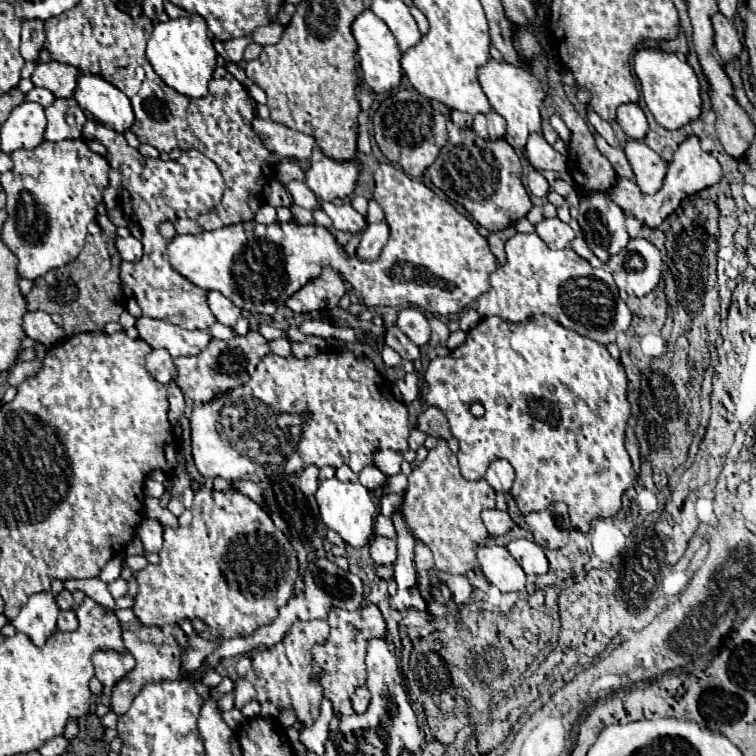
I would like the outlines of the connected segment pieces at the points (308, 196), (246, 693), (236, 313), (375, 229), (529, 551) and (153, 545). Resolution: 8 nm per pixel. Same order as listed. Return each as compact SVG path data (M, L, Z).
M296 179L290 181L290 183L288 183L288 191L292 193L292 199L294 199L296 205L300 205L300 207L304 207L304 209L314 209L314 207L318 207L316 197L312 195L312 191L308 191L308 187L304 187L302 181L296 181Z
M238 679L238 681L236 681L234 693L236 693L234 705L236 705L238 709L242 709L242 707L244 707L246 703L250 703L252 699L256 699L256 691L254 691L254 687L252 687L246 679Z
M218 291L208 293L208 305L210 305L210 311L216 317L216 321L222 325L232 327L240 317L240 309L228 297L224 297Z
M372 223L364 233L362 233L362 241L356 249L356 257L362 261L374 261L378 259L384 243L388 241L388 223Z
M516 539L508 545L510 555L520 563L526 575L544 575L548 571L548 559L544 549L528 539Z
M144 519L144 521L138 525L136 535L138 535L138 537L142 539L142 543L144 543L144 555L162 549L162 533L164 533L164 527L162 527L158 521L154 521L154 519Z

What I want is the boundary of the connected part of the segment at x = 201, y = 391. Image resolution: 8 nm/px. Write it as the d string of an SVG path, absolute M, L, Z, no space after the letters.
M252 329L246 335L236 335L228 341L212 339L210 345L200 355L174 359L176 383L182 389L182 393L186 397L190 397L194 403L208 403L208 401L220 397L222 393L244 385L250 379L252 371L256 369L258 361L266 353L270 353L268 341L258 331L252 331Z

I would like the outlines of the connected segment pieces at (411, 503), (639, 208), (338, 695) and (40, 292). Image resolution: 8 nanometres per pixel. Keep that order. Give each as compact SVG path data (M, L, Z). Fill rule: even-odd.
M440 439L438 447L430 449L428 457L408 475L402 515L412 535L434 553L438 571L464 575L466 571L478 567L476 549L488 543L488 531L480 519L480 513L496 507L494 497L496 493L484 479L466 481L460 475L456 455L450 451L448 441Z
M692 135L686 141L682 141L680 147L676 149L674 159L668 165L668 173L666 173L664 185L662 185L662 189L658 193L644 195L636 183L618 177L616 185L610 189L610 197L616 201L616 205L620 205L632 217L640 219L646 227L658 227L672 211L678 209L680 201L684 197L688 197L688 193L698 193L698 191L702 191L702 189L706 189L710 185L716 185L720 179L722 179L722 167L720 167L720 163L710 153L702 151L700 139Z
M366 605L356 611L332 609L326 621L330 625L330 635L324 643L312 647L312 663L322 669L318 683L324 689L324 697L332 701L334 713L340 715L340 703L350 699L354 695L354 689L366 683L366 665L364 665L366 645L370 639L386 635L386 623L376 605Z
M96 215L88 225L88 237L80 255L68 265L52 269L34 281L32 291L26 295L28 311L62 315L68 337L76 333L100 331L106 323L118 321L120 313L126 309L122 283L118 279L120 263L122 257L116 249L116 225L106 215Z

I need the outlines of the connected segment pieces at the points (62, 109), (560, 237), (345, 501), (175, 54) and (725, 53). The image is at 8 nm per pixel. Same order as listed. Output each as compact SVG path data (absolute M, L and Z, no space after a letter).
M56 99L50 107L46 107L46 141L62 141L62 139L80 139L82 127L86 123L86 115L80 111L74 99Z
M558 217L554 219L544 219L536 225L536 233L540 239L550 247L550 249L564 249L570 247L574 239L574 231L570 225L562 223Z
M324 479L318 485L316 491L316 501L320 507L320 515L326 523L326 527L334 529L348 545L352 547L364 547L368 545L374 529L374 515L378 515L378 509L370 497L370 491L352 481L340 481L340 479Z
M200 15L170 19L166 23L154 25L148 39L146 57L162 81L186 97L204 97L208 93L208 83L216 67L216 49L208 37L208 27Z
M716 13L716 19L712 19L712 25L714 25L714 35L716 35L714 47L720 59L724 63L738 59L738 55L742 53L742 43L740 43L736 27L722 13Z

